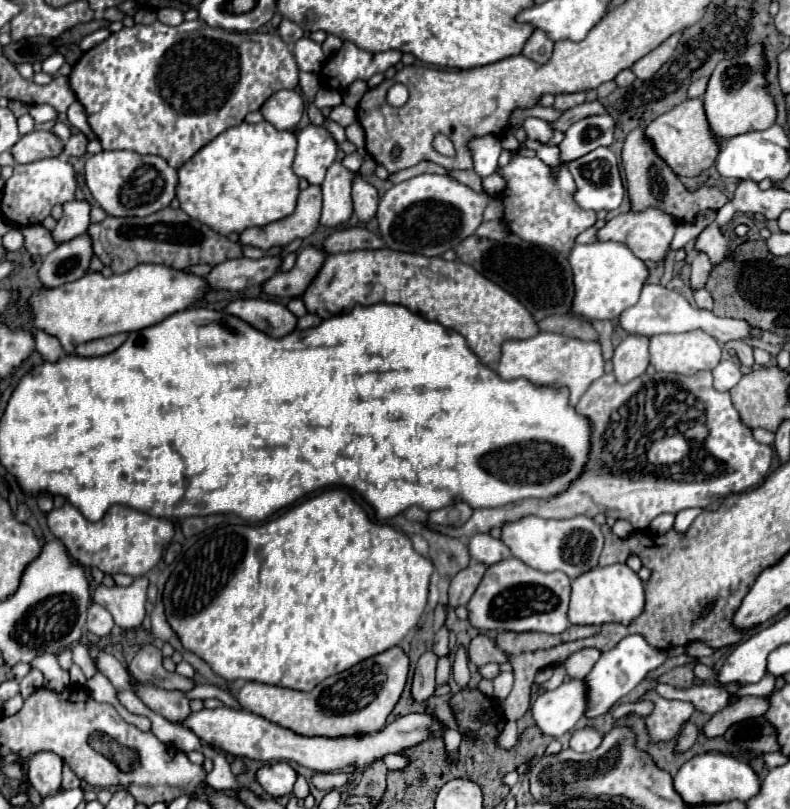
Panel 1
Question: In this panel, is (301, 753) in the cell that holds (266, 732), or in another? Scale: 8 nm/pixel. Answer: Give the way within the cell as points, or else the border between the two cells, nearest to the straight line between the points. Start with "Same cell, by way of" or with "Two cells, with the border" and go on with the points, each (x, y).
Same cell, by way of (279, 750)

